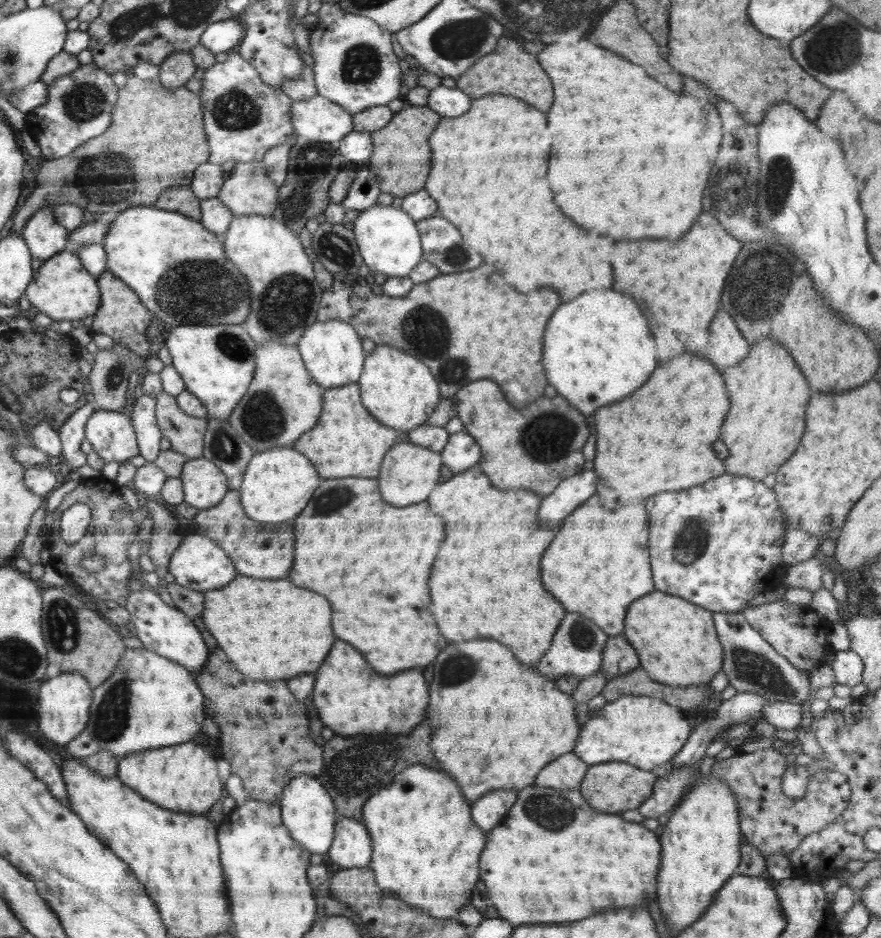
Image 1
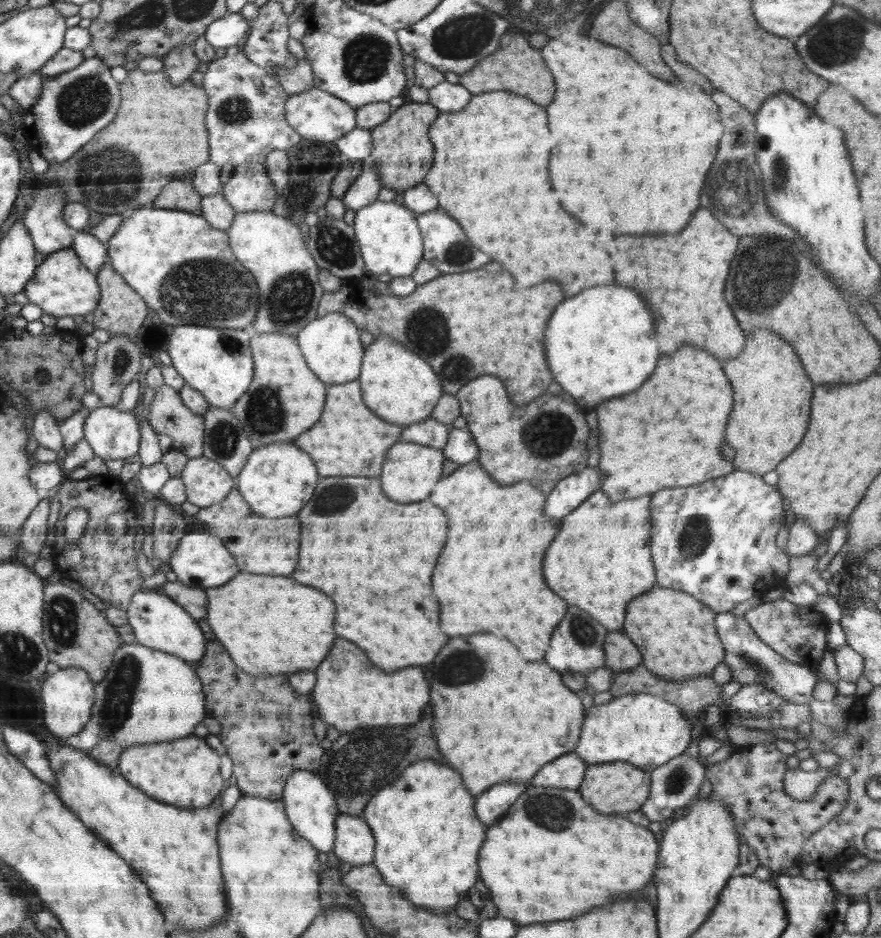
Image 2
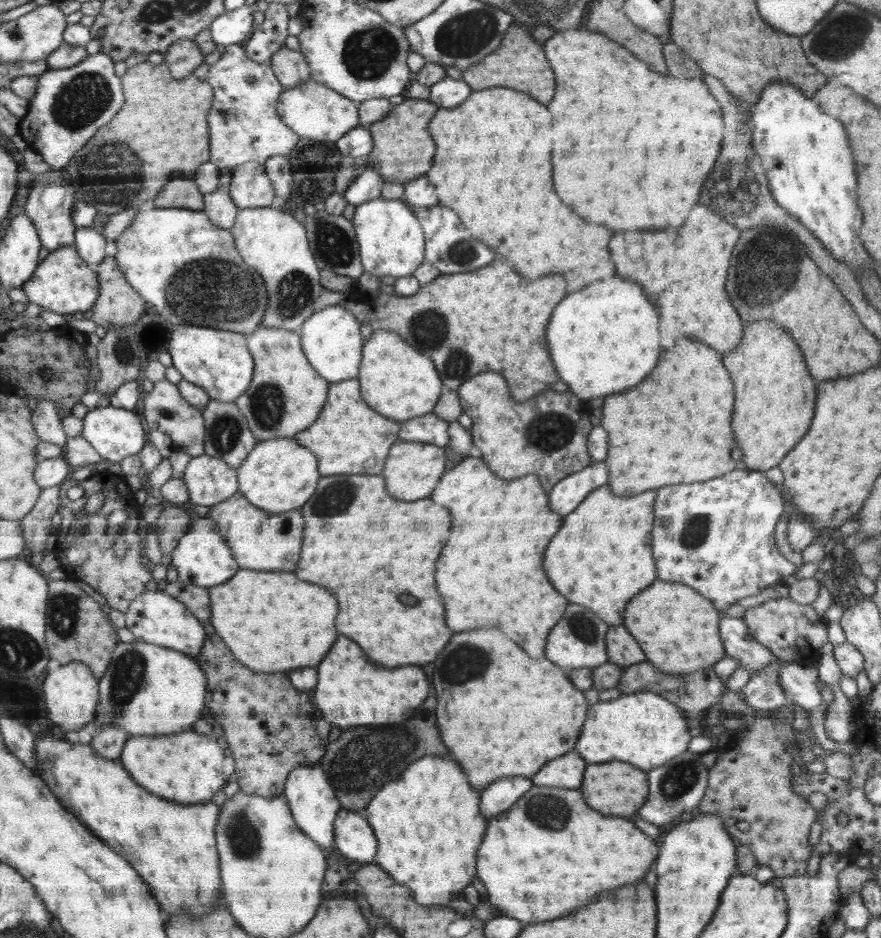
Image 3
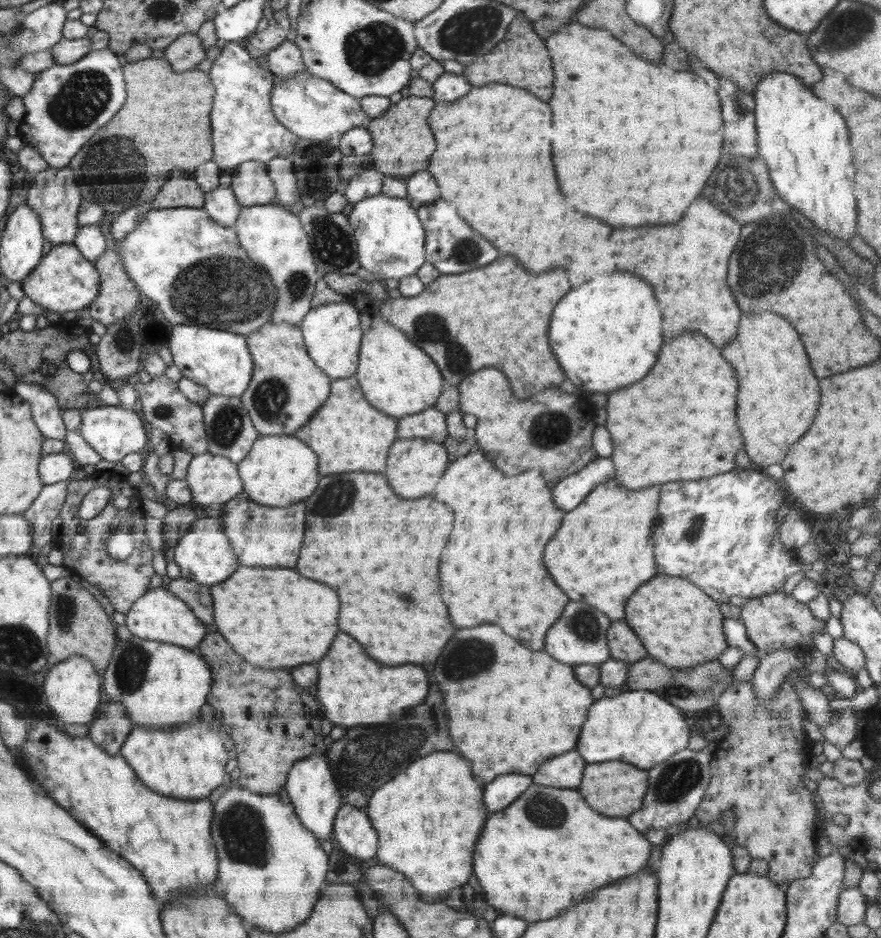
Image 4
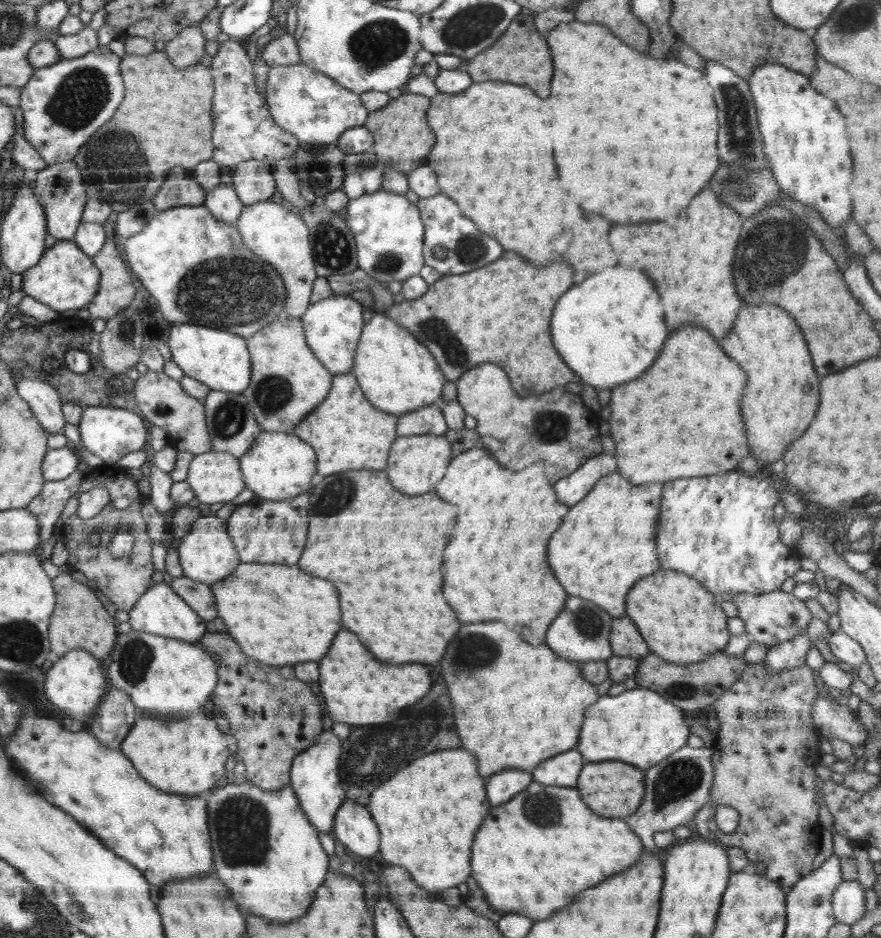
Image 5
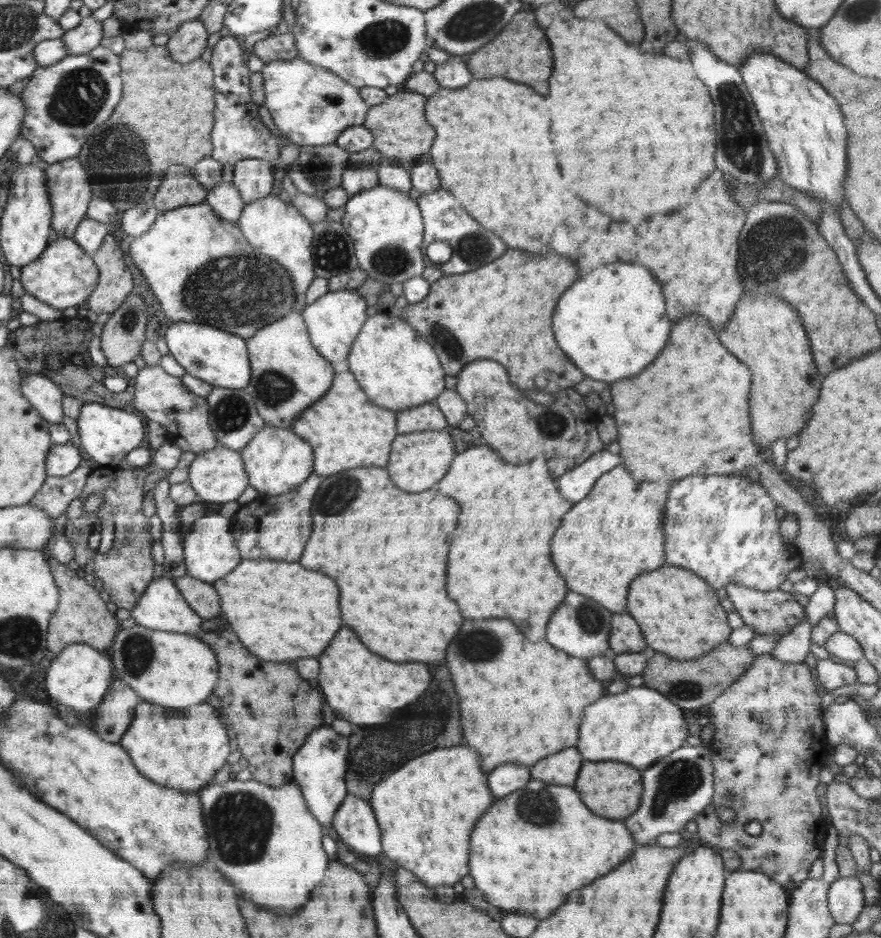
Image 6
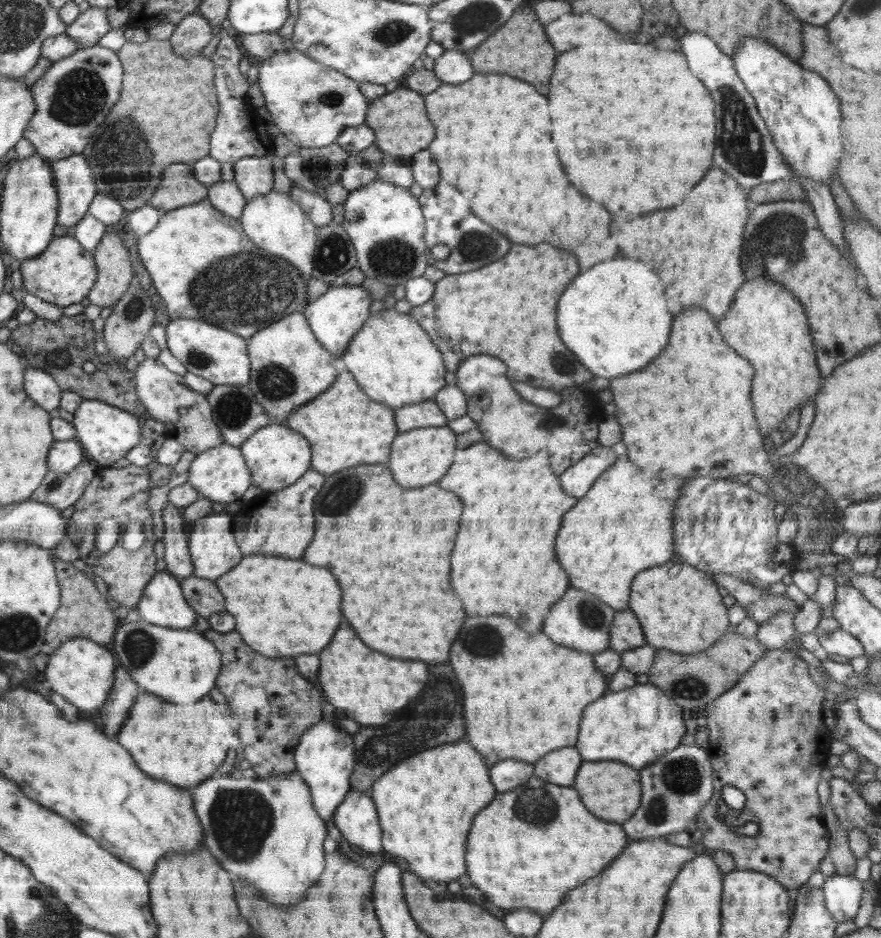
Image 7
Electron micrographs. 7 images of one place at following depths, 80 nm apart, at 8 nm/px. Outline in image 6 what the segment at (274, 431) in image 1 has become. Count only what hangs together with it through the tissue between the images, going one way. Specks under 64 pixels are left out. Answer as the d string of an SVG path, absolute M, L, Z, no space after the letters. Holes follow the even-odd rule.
M288 312L278 322L257 330L246 344L251 377L245 389L267 426L290 429L297 416L318 402L334 382L334 368L313 347L300 312Z

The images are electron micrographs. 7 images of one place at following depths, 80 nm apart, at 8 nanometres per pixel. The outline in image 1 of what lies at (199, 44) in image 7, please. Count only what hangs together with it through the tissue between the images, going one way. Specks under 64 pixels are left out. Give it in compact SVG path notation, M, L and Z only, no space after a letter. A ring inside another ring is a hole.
M190 51L177 52L161 62L158 76L163 86L176 91L185 87L196 70L197 66Z

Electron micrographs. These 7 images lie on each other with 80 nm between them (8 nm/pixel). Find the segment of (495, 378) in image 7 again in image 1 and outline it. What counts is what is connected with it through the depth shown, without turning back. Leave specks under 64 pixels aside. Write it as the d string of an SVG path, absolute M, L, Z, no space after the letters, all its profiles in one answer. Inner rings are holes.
M492 380L470 382L456 393L457 417L463 422L465 431L476 440L481 448L478 467L490 479L492 486L500 490L532 490L536 494L548 496L565 478L580 474L586 461L582 448L590 429L585 416L578 412L560 395L549 398L544 395L522 409L516 409L506 399L501 386Z

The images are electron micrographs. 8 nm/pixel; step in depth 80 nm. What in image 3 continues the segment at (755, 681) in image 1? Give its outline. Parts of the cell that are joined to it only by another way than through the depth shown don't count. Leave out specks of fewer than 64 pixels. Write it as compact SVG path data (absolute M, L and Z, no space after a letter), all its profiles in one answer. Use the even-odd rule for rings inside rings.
M722 613L719 625L719 635L722 639L723 647L725 648L725 654L733 656L739 662L739 666L747 668L748 672L751 672L751 674L760 672L763 668L771 666L771 664L777 660L770 649L756 642L754 637L749 634L747 624L743 618L732 618ZM788 663L778 669L777 683L787 695L788 701L806 710L816 708L822 704L822 696L820 696L819 688L816 687L819 681L819 674L816 666L809 666L801 663Z

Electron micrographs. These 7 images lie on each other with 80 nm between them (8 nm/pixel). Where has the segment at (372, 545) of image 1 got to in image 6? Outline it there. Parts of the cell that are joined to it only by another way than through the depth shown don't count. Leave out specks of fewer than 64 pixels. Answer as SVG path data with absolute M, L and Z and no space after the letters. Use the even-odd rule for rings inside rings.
M370 466L370 468L364 468L364 467L360 467L360 468L354 468L354 469L350 469L350 470L343 470L343 471L342 471L342 472L338 472L338 474L332 474L332 475L330 475L330 476L328 476L328 478L326 478L326 480L324 480L324 482L322 482L322 484L320 484L320 486L319 486L319 487L318 487L318 490L317 490L317 491L316 491L316 496L314 496L314 498L313 498L313 499L312 499L312 502L313 502L313 503L312 503L312 506L311 506L311 517L312 517L312 530L311 530L311 534L312 534L312 536L309 536L309 539L308 539L308 544L305 544L305 547L304 547L304 550L303 550L303 552L304 552L304 554L302 554L302 556L301 556L301 557L300 557L300 558L299 558L299 559L298 559L298 562L300 562L300 564L302 564L302 566L304 566L304 568L308 568L308 570L320 570L320 572L324 572L324 574L328 574L328 576L330 576L330 578L334 578L334 582L336 582L336 584L338 584L338 586L340 586L340 610L342 610L342 622L344 622L344 624L346 624L346 626L350 626L350 628L352 628L352 630L354 630L354 632L356 632L356 634L358 634L358 638L360 638L360 642L364 642L364 644L366 644L366 648L368 648L368 650L372 650L372 652L376 652L376 654L380 654L380 656L384 656L384 658L388 658L388 660L392 660L392 662L424 662L424 664L432 664L432 662L440 662L440 660L442 660L442 658L444 658L444 656L446 656L446 648L448 648L448 644L450 644L450 640L452 640L452 638L454 638L454 636L456 636L456 632L458 632L458 628L460 628L460 626L462 626L462 622L464 622L464 620L462 620L462 616L460 616L460 612L458 612L458 606L456 606L456 602L454 602L454 600L448 600L448 596L446 596L446 590L444 590L444 586L446 586L446 558L448 558L448 548L450 548L450 542L452 542L452 532L454 532L454 528L456 528L456 526L458 526L458 512L460 512L460 506L458 506L458 504L456 504L456 502L454 502L454 500L452 500L452 498L446 498L446 496L442 496L442 494L438 494L438 487L437 487L437 486L436 486L436 485L434 485L434 486L432 486L432 488L429 488L429 489L428 489L428 490L426 490L426 492L420 492L420 494L408 494L408 492L404 492L404 490L402 490L402 489L401 489L401 488L396 488L396 486L394 486L394 483L393 483L393 482L392 482L392 481L391 481L391 478L390 478L390 475L389 475L389 472L386 472L386 470L384 470L384 468L378 468L378 466ZM344 480L346 480L346 482L344 482ZM352 486L356 486L356 492L354 492L354 502L352 502L352 496L350 496L350 494L352 494ZM342 488L346 488L346 494L348 494L348 492L350 492L350 494L348 494L348 496L346 496L346 494L342 494ZM342 502L344 502L344 506L342 506ZM380 596L382 596L382 600L380 600ZM400 618L404 618L404 620L400 620ZM418 618L420 618L420 620L418 620Z

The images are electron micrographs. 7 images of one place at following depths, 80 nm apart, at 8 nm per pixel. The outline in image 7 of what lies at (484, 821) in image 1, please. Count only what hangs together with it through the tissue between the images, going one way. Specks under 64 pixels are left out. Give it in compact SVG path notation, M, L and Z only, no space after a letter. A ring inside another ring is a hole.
M504 760L498 762L496 766L490 770L490 778L497 792L506 792L512 790L514 786L524 784L533 776L533 766L526 762L518 762L518 760Z

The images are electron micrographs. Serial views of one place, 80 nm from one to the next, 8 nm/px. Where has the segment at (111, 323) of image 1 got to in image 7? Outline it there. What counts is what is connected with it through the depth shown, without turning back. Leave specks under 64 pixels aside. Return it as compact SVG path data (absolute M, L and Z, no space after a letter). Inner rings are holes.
M110 225L106 228L100 244L95 248L96 284L90 293L90 304L103 308L115 306L124 296L132 280L132 266L128 262L128 250L124 248L120 236Z

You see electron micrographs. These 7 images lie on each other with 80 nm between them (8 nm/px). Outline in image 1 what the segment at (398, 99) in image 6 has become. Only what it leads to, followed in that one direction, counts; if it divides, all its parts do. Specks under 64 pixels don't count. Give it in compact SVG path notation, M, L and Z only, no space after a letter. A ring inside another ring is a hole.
M407 106L394 113L382 130L371 133L373 152L366 162L367 169L377 174L381 192L391 194L398 202L405 196L424 189L424 182L431 171L432 150L429 138L441 116L428 106Z

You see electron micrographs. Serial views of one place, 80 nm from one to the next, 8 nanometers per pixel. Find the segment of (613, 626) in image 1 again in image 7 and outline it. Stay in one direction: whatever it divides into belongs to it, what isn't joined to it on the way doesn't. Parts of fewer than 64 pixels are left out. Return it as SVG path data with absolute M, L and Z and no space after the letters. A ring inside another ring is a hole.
M625 457L607 468L590 490L566 512L556 538L556 556L570 578L570 586L580 588L611 606L616 611L628 609L634 576L646 568L658 567L673 558L673 510L681 488L689 477L674 476L660 479L638 468Z

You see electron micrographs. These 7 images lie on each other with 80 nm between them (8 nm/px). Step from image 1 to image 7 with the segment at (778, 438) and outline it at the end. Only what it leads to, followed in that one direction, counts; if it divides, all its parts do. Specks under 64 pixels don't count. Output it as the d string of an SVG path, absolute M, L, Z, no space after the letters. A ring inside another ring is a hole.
M764 278L748 280L741 286L718 330L724 342L738 350L756 370L752 386L754 418L759 433L765 437L779 429L786 416L802 408L820 388L820 372L814 356L814 342L804 308L796 298Z

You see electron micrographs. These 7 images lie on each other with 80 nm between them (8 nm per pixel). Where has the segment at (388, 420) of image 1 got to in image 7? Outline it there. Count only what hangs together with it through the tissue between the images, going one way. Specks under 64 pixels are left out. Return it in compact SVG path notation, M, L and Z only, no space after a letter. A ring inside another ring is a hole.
M395 308L383 309L371 314L364 326L352 337L347 349L340 356L359 387L374 402L398 409L399 407L432 400L433 396L445 385L445 370L442 353L431 341L426 331L411 317Z

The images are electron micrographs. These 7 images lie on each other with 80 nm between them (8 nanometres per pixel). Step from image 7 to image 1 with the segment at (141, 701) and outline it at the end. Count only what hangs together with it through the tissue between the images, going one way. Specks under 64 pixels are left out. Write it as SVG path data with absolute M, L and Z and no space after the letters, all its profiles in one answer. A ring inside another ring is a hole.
M193 741L127 754L119 762L117 776L150 802L178 812L207 814L225 796L225 785L217 773L216 756L210 748Z

